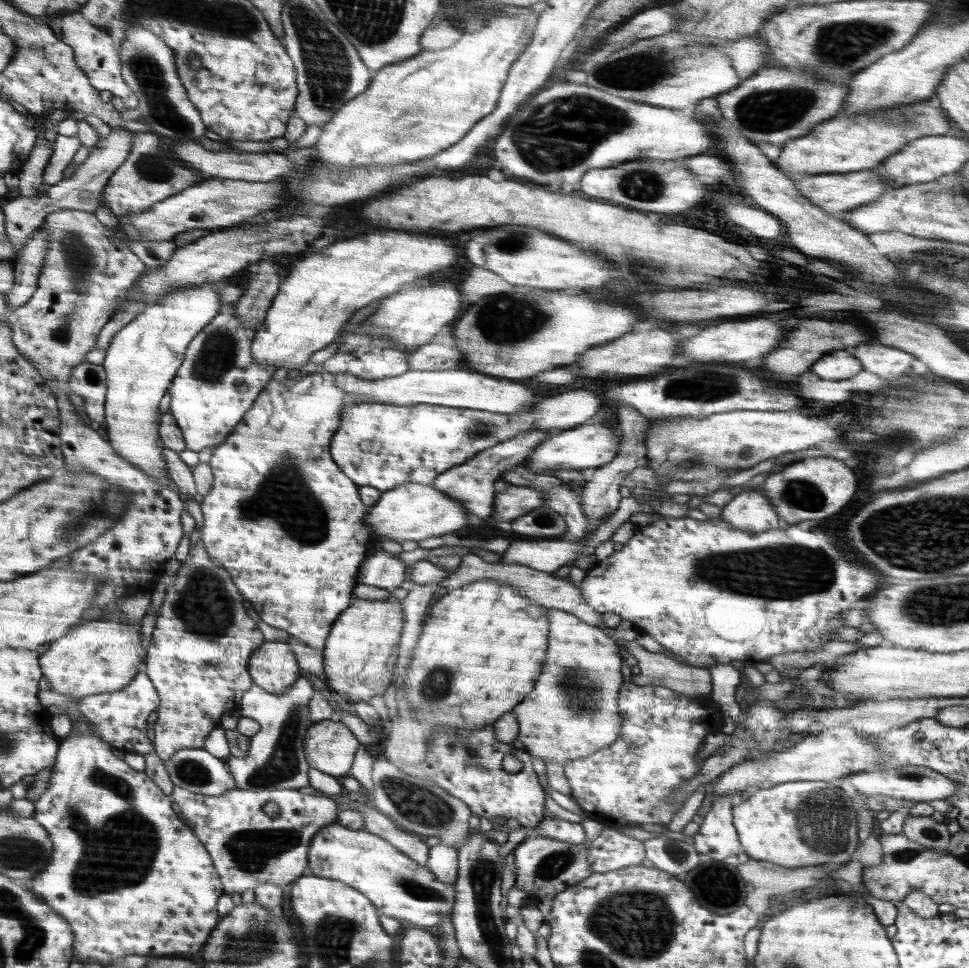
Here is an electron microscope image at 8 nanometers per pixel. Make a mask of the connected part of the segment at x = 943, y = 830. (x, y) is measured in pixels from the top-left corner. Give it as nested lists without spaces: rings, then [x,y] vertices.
[[[909,814],[901,832],[927,849],[949,852],[950,832],[946,824],[939,824],[931,816],[914,817]]]

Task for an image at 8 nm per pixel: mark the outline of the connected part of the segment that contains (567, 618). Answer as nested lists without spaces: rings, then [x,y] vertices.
[[[556,608],[544,611],[551,630],[548,632],[548,651],[544,664],[544,676],[535,684],[536,692],[524,699],[520,708],[513,712],[518,723],[517,739],[531,757],[542,759],[544,764],[554,761],[562,764],[576,758],[589,756],[602,748],[614,744],[620,736],[623,718],[619,716],[619,691],[622,687],[620,674],[620,648],[615,640],[608,637],[600,627],[586,624],[578,616]]]

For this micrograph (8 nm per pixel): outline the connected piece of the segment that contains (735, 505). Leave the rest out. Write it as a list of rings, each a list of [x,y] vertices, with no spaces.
[[[760,490],[740,492],[732,498],[730,504],[724,506],[722,521],[730,523],[734,528],[762,532],[770,528],[778,528],[779,513],[768,502],[768,498]]]

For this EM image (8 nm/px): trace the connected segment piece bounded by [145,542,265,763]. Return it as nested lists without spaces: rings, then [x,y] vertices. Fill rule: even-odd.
[[[198,542],[192,553],[186,557],[176,579],[167,580],[169,586],[165,602],[160,607],[161,614],[157,617],[157,627],[145,665],[148,675],[163,697],[163,706],[158,712],[159,719],[154,728],[157,754],[164,763],[182,750],[203,748],[208,735],[222,727],[224,716],[238,709],[244,692],[254,684],[250,673],[252,650],[265,642],[258,624],[246,614],[242,592],[232,573],[208,553],[204,542]]]

